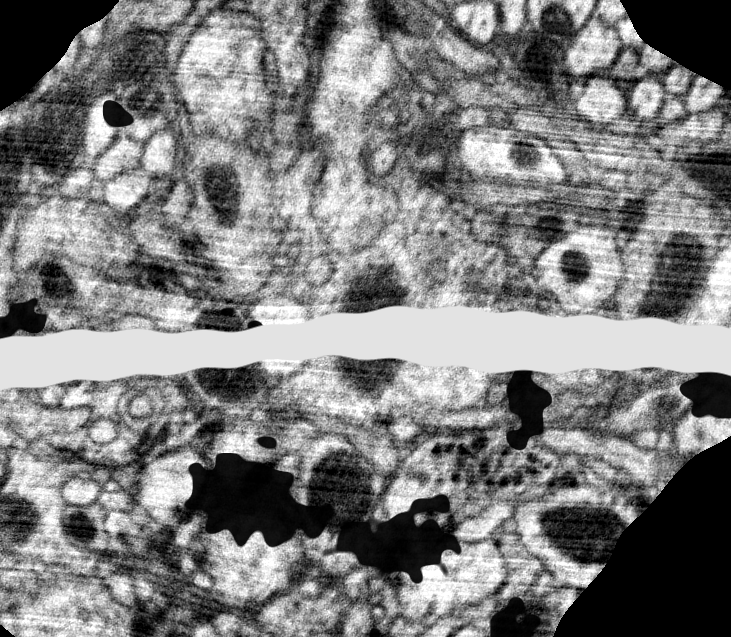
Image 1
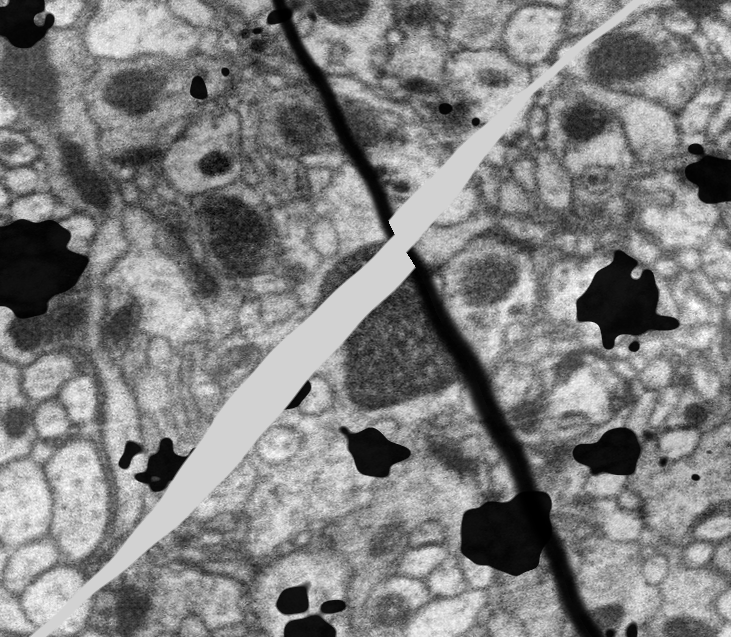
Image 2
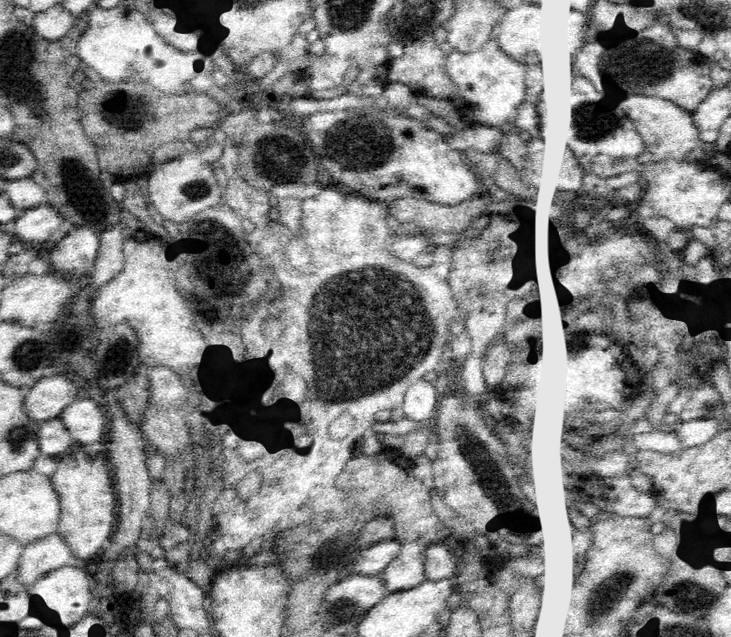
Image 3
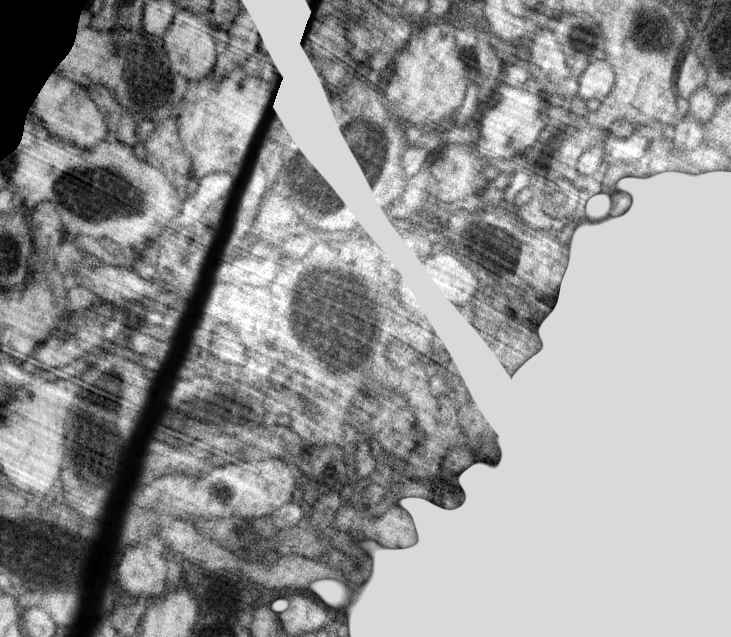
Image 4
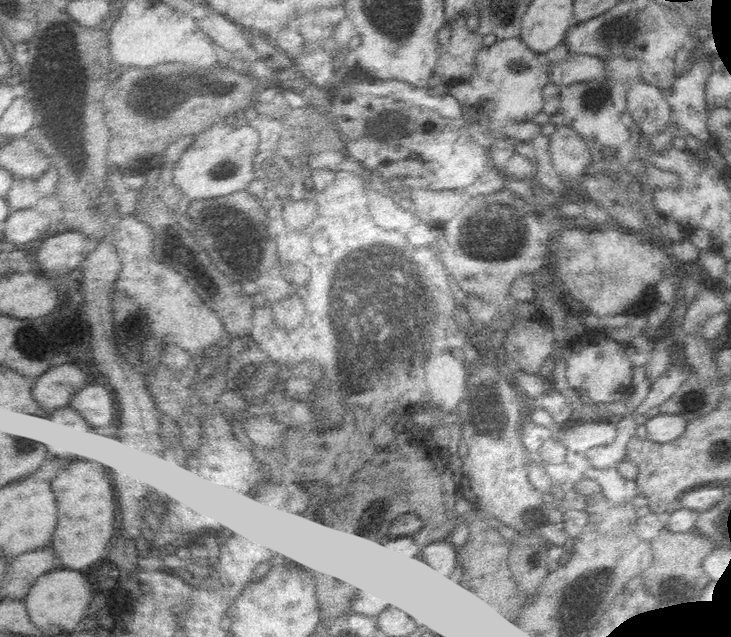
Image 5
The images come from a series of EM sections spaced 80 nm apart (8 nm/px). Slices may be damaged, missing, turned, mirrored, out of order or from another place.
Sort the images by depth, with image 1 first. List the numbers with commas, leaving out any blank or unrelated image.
1, 4, 5, 2, 3

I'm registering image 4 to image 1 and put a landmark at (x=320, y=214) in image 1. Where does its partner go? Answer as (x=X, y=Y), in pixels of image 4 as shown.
(x=410, y=407)

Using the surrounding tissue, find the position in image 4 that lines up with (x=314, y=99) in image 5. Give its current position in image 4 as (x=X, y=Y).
(x=160, y=304)

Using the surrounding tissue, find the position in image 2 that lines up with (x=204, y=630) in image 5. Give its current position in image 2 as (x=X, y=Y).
(x=220, y=611)

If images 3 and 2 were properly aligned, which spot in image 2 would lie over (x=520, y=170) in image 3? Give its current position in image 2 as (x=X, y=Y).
(x=520, y=187)

